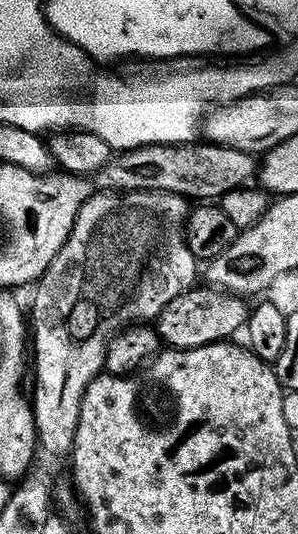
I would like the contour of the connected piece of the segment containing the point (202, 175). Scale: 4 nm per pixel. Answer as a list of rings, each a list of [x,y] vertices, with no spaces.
[[[194,140],[188,144],[158,144],[156,146],[140,146],[122,153],[121,162],[110,160],[105,167],[97,171],[95,181],[105,192],[124,192],[127,190],[166,190],[172,194],[182,194],[186,200],[220,200],[225,193],[239,189],[254,181],[259,170],[259,162],[254,155],[243,152],[239,148],[219,146],[215,142]]]

